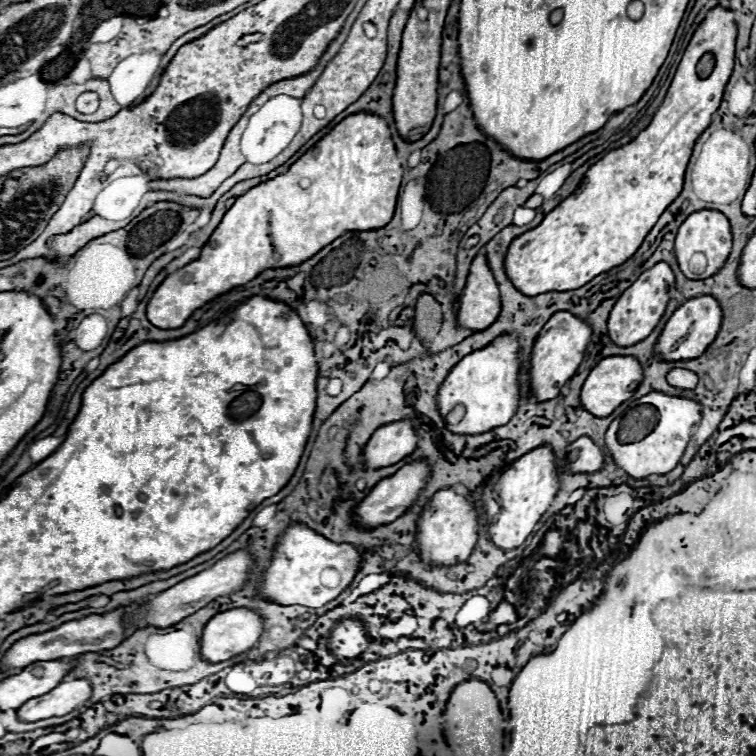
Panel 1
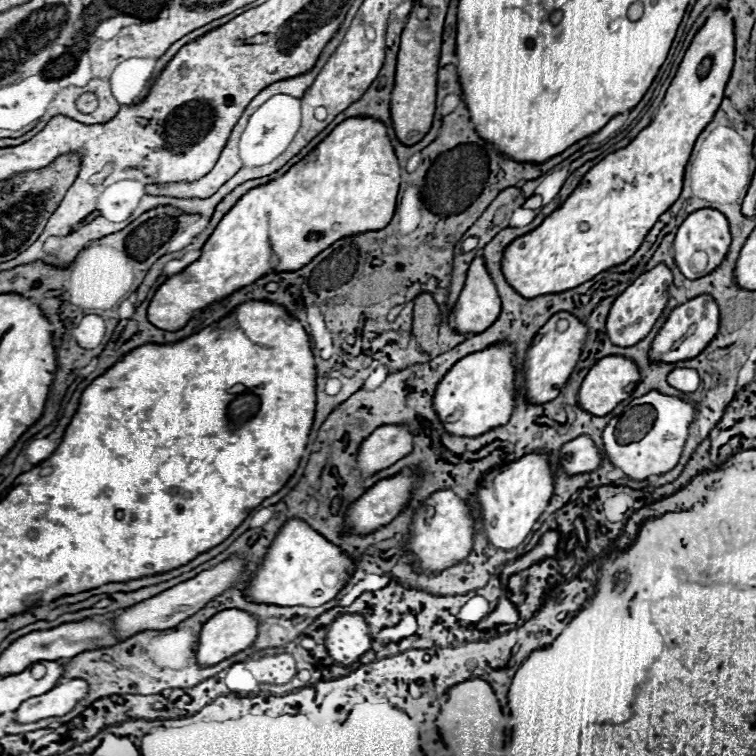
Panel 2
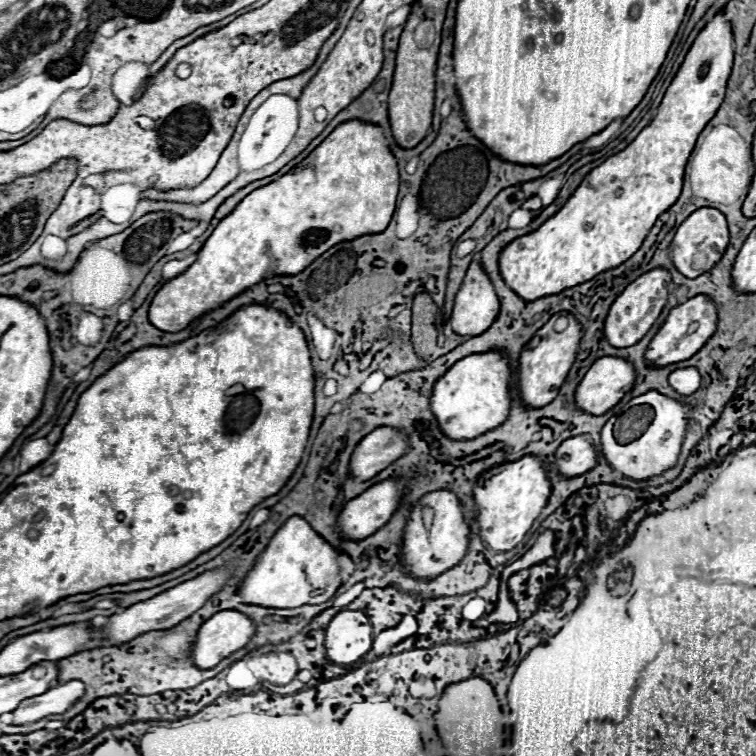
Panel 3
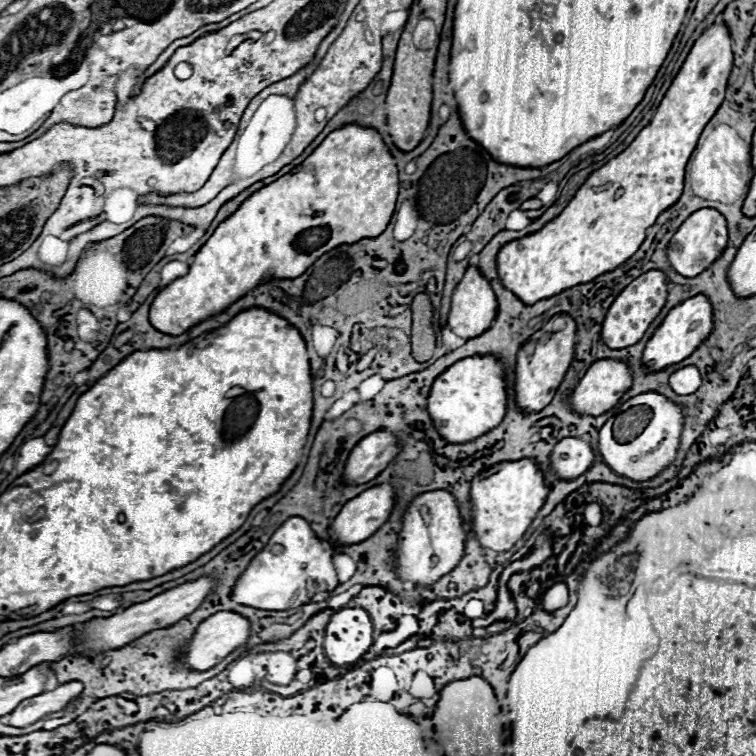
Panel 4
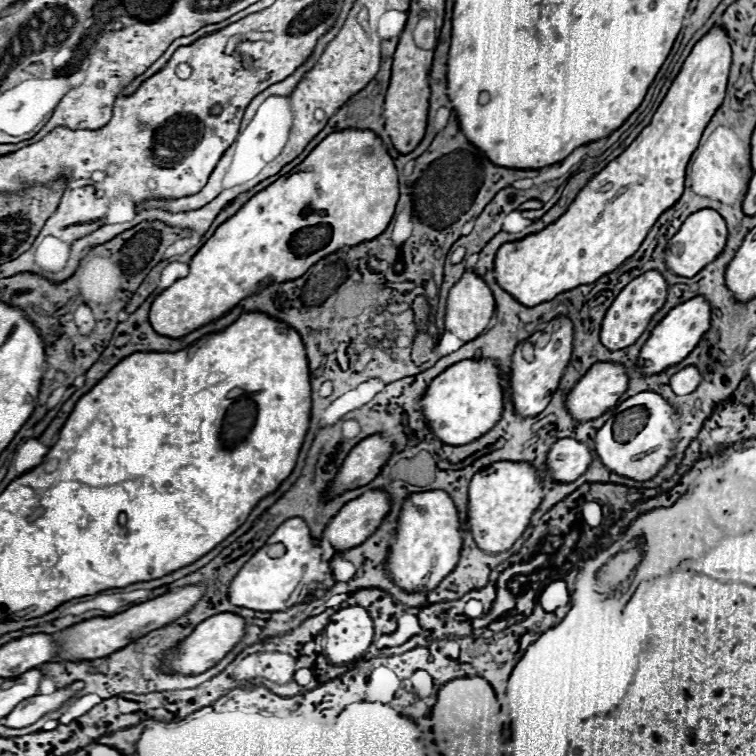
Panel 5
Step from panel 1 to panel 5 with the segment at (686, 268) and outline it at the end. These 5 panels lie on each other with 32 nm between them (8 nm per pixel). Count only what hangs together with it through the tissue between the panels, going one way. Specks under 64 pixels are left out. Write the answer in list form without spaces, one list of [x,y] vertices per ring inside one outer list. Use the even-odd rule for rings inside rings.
[[[702,208],[702,210],[694,212],[694,214],[690,214],[684,220],[682,228],[670,238],[664,258],[666,258],[668,268],[674,274],[692,278],[700,270],[704,270],[704,266],[714,262],[720,256],[720,252],[724,250],[724,246],[726,246],[726,222],[724,222],[724,218],[716,210]]]

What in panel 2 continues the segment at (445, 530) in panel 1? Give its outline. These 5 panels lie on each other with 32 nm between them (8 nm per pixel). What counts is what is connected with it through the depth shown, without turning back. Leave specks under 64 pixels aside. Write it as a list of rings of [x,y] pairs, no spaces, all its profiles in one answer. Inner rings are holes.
[[[438,490],[418,508],[416,518],[412,522],[410,534],[410,552],[414,562],[424,572],[444,570],[468,558],[474,544],[474,518],[470,516],[468,504],[456,496],[452,490]]]

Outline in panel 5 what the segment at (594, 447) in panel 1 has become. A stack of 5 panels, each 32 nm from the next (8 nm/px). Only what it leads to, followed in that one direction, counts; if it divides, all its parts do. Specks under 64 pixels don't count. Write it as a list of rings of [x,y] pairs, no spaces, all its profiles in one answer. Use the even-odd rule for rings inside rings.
[[[562,438],[548,454],[548,472],[558,482],[574,482],[582,476],[592,462],[592,452],[586,442],[574,438]]]

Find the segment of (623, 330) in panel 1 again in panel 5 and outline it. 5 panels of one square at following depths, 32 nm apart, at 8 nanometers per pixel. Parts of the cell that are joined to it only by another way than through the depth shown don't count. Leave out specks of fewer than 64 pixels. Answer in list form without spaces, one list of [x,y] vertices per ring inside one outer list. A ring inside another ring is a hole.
[[[656,270],[644,272],[642,276],[634,278],[612,302],[612,306],[608,308],[604,322],[602,322],[602,332],[600,332],[600,340],[606,348],[610,350],[620,350],[626,346],[632,346],[642,332],[646,330],[646,326],[650,324],[652,316],[664,306],[666,302],[666,292],[668,292],[668,284],[664,280],[664,276]]]

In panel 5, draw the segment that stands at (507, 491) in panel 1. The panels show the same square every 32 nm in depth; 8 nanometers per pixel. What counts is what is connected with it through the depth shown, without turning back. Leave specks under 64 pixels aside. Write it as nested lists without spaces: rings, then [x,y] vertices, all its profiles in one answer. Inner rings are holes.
[[[494,462],[492,466],[486,468],[486,472],[480,470],[472,478],[470,492],[468,492],[468,522],[470,522],[470,532],[476,540],[476,544],[488,552],[504,552],[504,550],[512,548],[512,544],[528,528],[530,518],[538,510],[542,498],[544,498],[544,488],[530,462]]]

